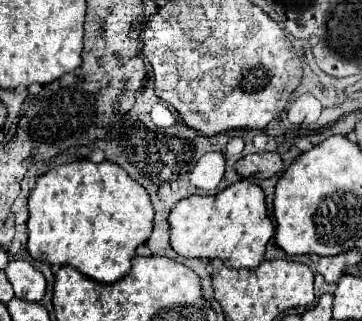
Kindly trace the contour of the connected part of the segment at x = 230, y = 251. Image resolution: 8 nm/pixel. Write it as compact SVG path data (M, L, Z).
M240 179L216 195L190 195L178 201L168 217L170 245L180 257L222 259L226 267L254 269L264 261L264 251L274 235L274 223L268 219L264 191Z

